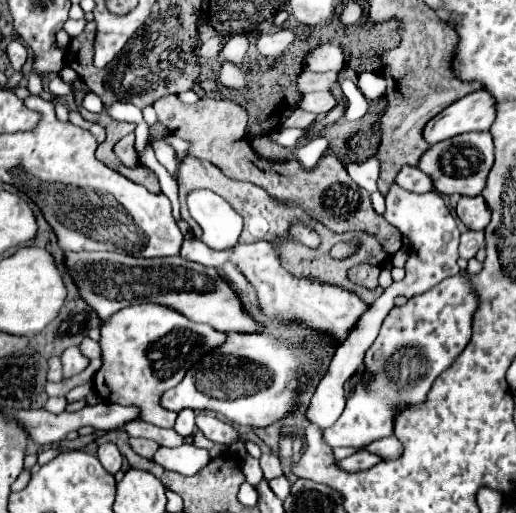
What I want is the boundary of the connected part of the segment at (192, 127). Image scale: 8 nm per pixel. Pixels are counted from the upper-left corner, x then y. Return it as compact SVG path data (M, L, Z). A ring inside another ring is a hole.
M168 95L158 99L154 109L160 122L151 126L152 143L159 134L164 134L166 127L168 131L180 133L182 139L192 143L188 155L214 163L230 179L260 185L276 199L298 201L300 207L304 207L314 219L322 221L332 231L368 231L378 237L388 253L396 253L402 247L402 233L374 211L368 191L352 181L338 157L326 153L314 169L304 169L300 161L278 163L258 157L248 141L248 111L228 99L200 99L196 105L186 105L176 95Z

